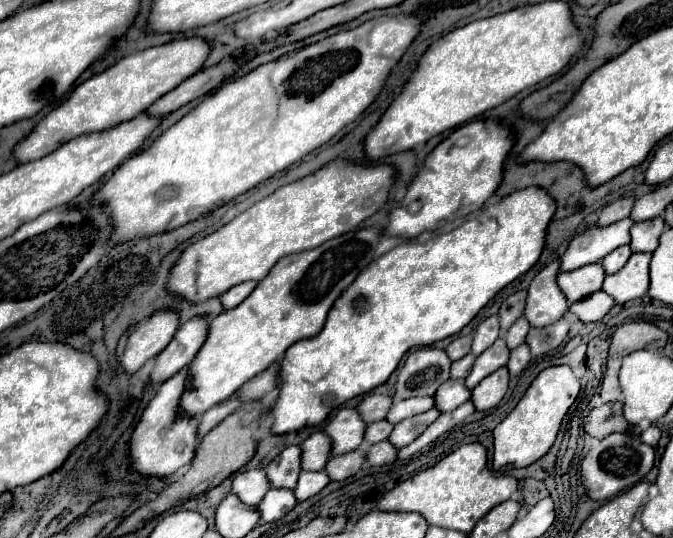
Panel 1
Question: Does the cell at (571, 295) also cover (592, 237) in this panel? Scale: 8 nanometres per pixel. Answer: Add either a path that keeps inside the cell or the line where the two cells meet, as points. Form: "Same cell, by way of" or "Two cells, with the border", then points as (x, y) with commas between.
Two cells, with the border (560, 272), (575, 271), (577, 268), (586, 267), (587, 264), (594, 264), (595, 262), (602, 261)

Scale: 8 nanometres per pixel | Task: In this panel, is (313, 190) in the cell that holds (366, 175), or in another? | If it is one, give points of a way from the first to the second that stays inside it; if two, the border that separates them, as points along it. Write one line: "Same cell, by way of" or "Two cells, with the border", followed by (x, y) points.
Same cell, by way of (339, 178)

